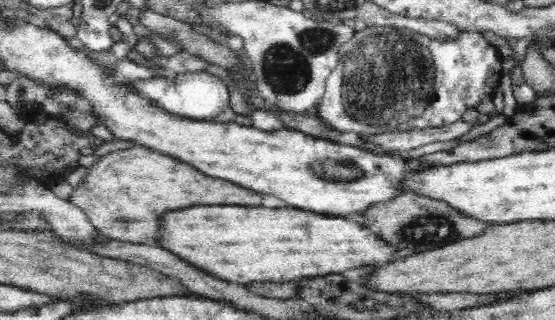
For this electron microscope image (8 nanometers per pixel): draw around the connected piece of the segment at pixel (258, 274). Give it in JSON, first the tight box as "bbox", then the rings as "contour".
{"bbox":[158,205,392,286],"contour":[[[194,205],[188,209],[168,211],[164,213],[164,223],[158,231],[158,245],[166,251],[172,251],[186,264],[206,271],[212,277],[224,279],[227,283],[247,286],[252,281],[284,281],[298,280],[306,277],[330,276],[330,273],[342,274],[347,269],[354,269],[368,263],[376,267],[386,263],[386,257],[392,257],[392,249],[386,245],[374,245],[366,233],[358,233],[358,227],[366,227],[359,218],[316,215],[306,210],[294,209],[234,209],[224,205]]]}

